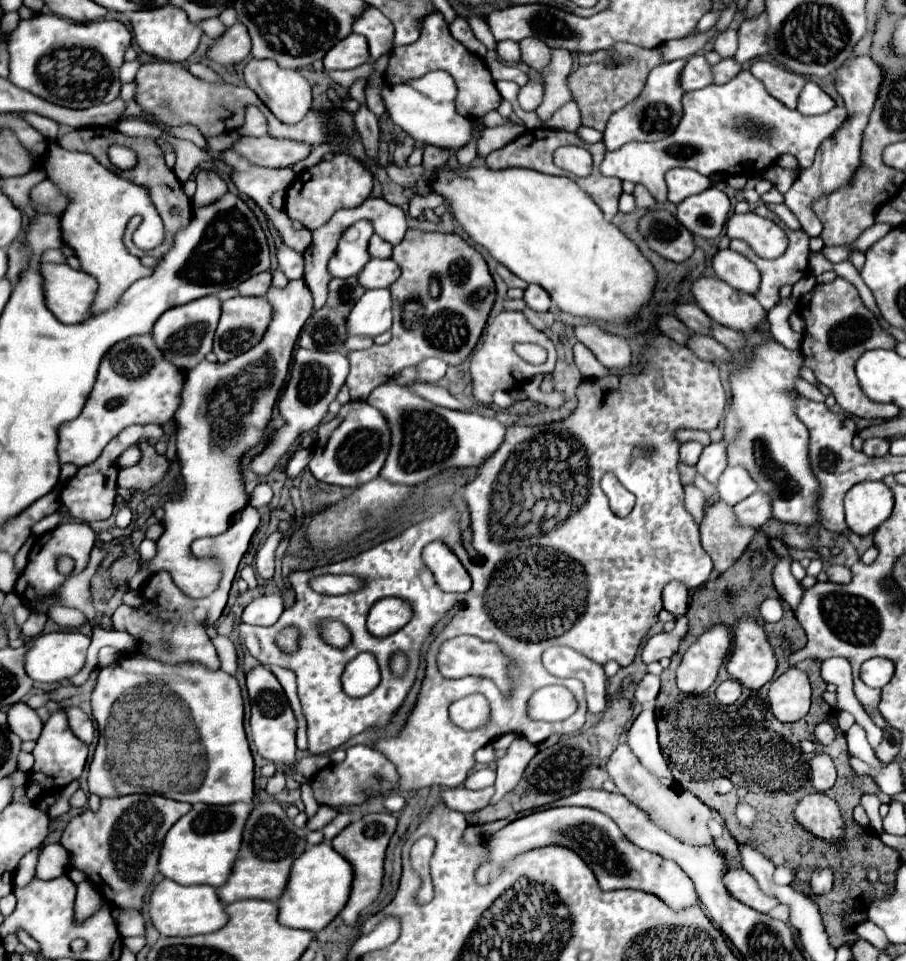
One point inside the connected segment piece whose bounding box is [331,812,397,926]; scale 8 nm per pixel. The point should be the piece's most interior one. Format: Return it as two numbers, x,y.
363,843

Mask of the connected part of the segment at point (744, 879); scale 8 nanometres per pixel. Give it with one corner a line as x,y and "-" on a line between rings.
729,870
725,876
725,886
733,896
737,896
737,900
751,906
753,910
771,912
779,904
775,898
767,896
745,870

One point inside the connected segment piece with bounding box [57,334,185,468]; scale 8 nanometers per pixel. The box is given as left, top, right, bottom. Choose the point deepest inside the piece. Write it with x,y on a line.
150,391

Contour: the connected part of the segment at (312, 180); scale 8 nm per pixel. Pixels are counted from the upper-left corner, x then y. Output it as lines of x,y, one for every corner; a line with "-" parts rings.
335,154
331,162
321,162
297,176
297,180
287,188
285,212
291,220
301,222
305,228
317,230
327,224
337,210
361,206
363,200
369,198
371,188
373,174
361,160
349,154

